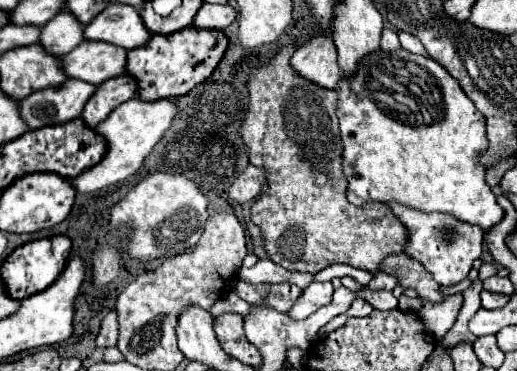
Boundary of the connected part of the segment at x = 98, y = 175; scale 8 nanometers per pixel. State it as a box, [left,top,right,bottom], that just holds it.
[71,98,179,192]

